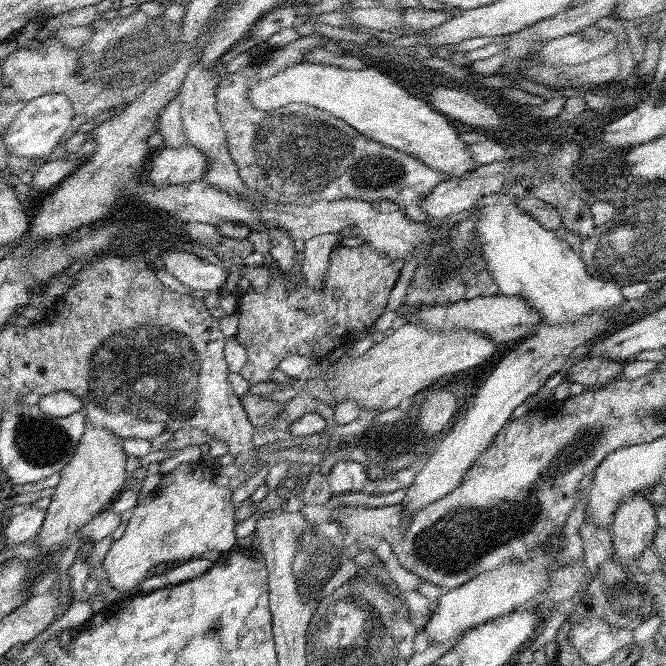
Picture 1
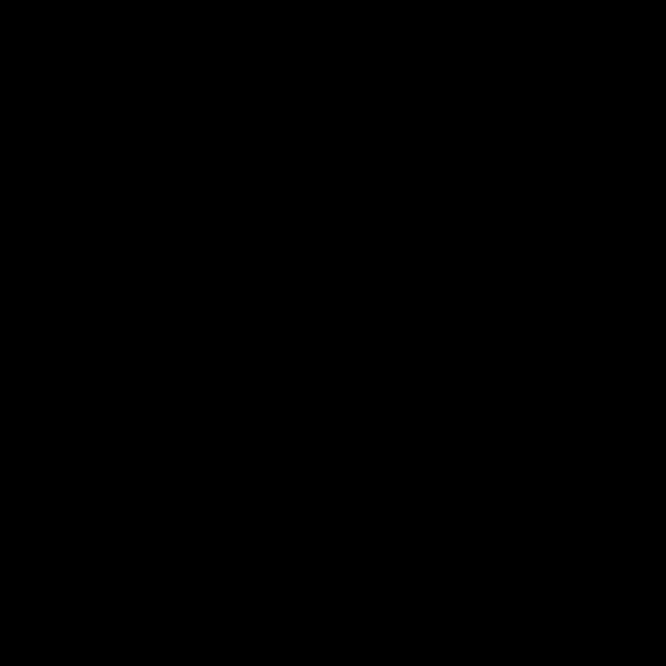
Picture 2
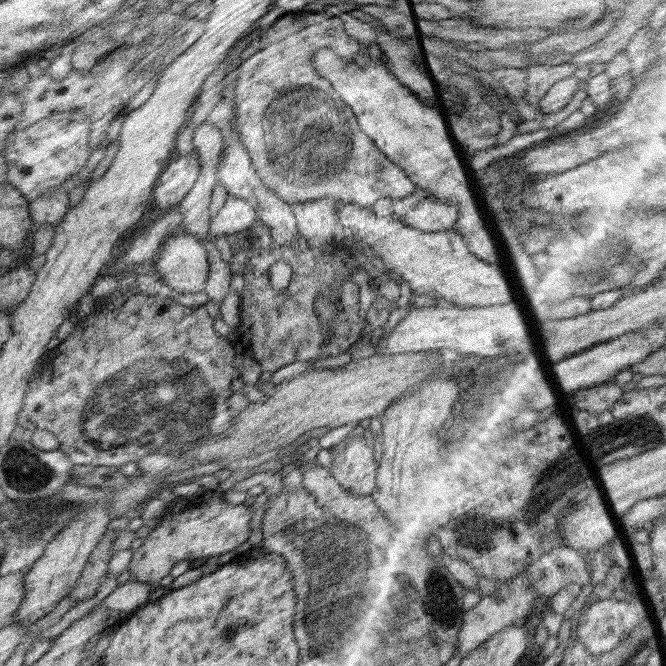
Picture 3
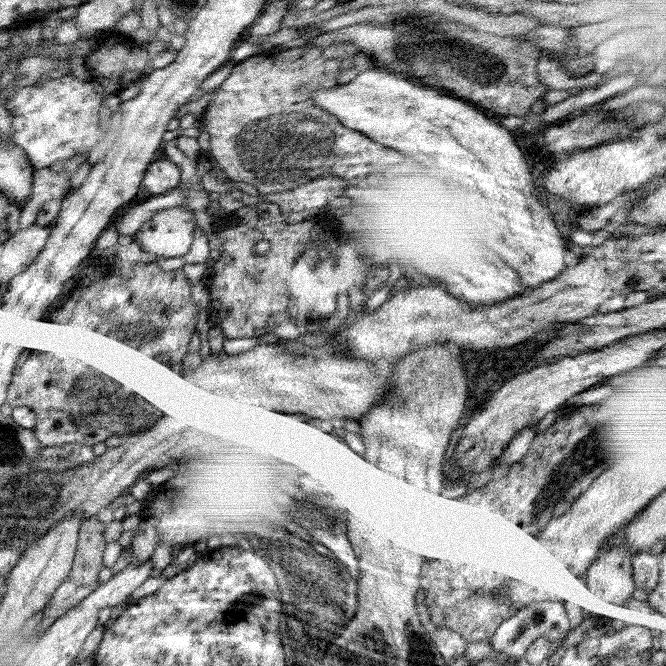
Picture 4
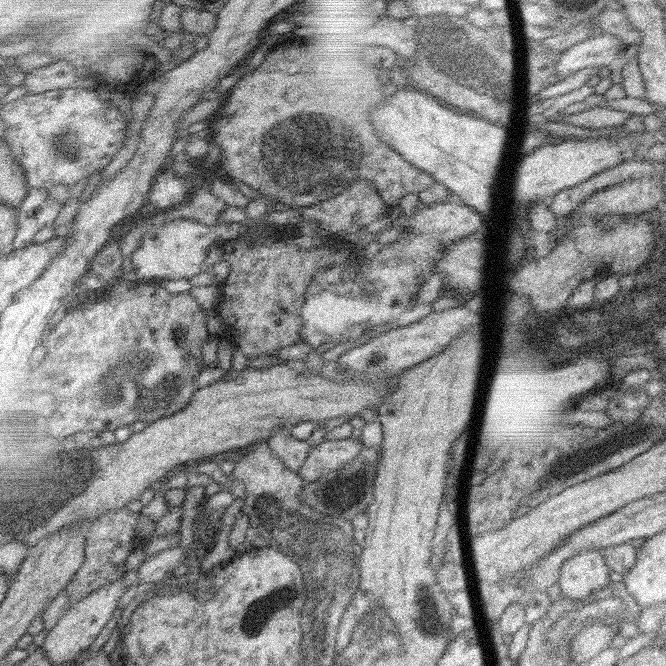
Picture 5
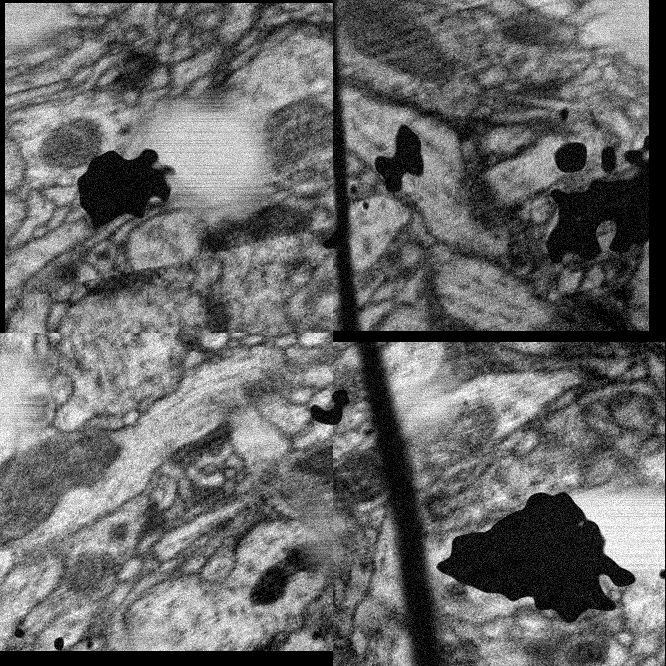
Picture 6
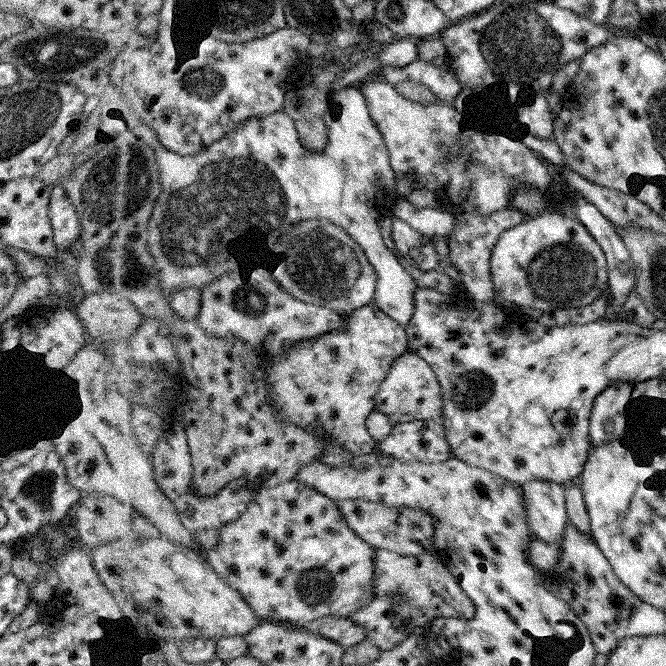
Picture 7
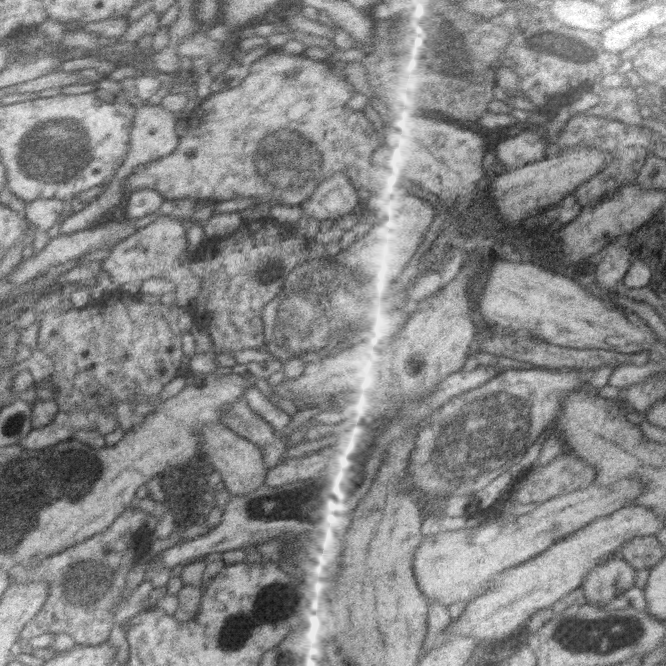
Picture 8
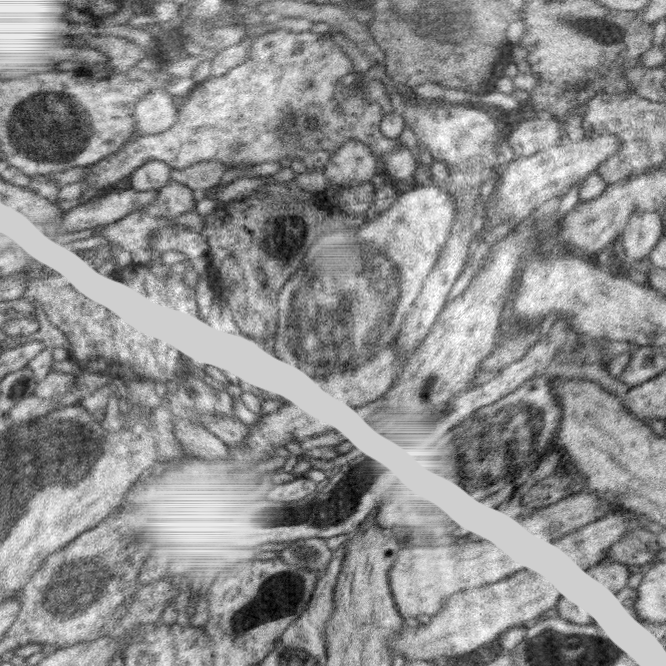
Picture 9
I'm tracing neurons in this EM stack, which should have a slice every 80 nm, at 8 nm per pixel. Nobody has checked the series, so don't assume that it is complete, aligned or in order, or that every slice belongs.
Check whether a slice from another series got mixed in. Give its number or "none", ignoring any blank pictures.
7

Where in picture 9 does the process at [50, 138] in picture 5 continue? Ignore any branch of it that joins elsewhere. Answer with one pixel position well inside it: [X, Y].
[56, 120]

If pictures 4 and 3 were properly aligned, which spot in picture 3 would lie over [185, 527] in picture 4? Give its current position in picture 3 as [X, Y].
[212, 536]

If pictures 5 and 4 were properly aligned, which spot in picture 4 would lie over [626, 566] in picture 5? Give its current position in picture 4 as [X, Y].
[646, 583]

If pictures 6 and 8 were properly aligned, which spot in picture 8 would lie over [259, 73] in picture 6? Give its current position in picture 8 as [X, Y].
[244, 95]

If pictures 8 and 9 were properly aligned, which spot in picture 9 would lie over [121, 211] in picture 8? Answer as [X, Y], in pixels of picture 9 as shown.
[129, 184]

